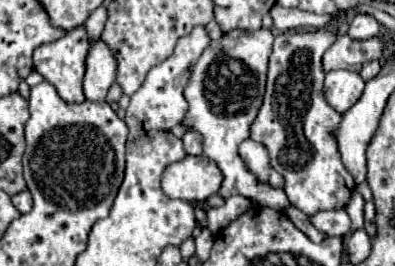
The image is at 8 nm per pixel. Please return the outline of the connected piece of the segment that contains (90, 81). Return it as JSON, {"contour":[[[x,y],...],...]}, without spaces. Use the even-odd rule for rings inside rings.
{"contour":[[[90,39],[90,49],[86,55],[86,75],[84,75],[84,95],[92,103],[106,99],[110,85],[116,79],[116,59],[108,45],[98,39]]]}

